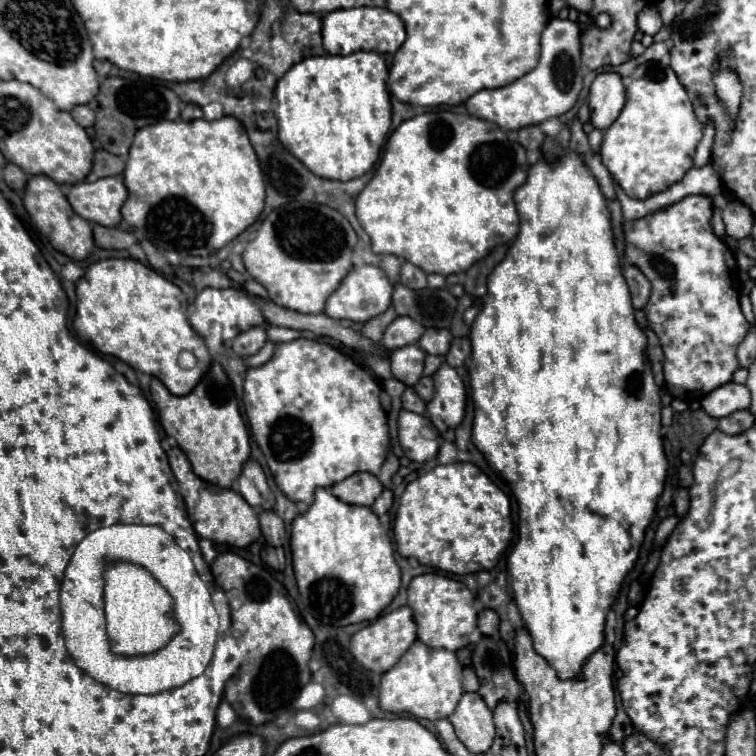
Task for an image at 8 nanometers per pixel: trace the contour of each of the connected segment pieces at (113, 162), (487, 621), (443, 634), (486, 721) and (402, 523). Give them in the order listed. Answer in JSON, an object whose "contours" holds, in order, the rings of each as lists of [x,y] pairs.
{"contours":[[[[97,151],[93,171],[87,179],[97,181],[97,179],[103,179],[103,177],[117,177],[117,175],[123,173],[123,169],[125,169],[125,163],[123,163],[121,157],[111,155],[107,151]]],[[[483,609],[479,613],[479,631],[485,637],[491,637],[497,629],[499,629],[499,617],[497,617],[497,613],[491,611],[491,609]]],[[[425,573],[415,577],[407,589],[409,607],[417,623],[417,637],[429,647],[441,647],[447,651],[459,651],[471,643],[469,635],[477,627],[475,595],[461,583],[437,573]]],[[[463,693],[457,709],[449,715],[459,741],[473,753],[487,753],[495,739],[493,713],[479,693]]],[[[473,463],[437,465],[405,487],[393,535],[399,555],[415,557],[421,565],[453,575],[489,571],[513,539],[510,501]]]]}

